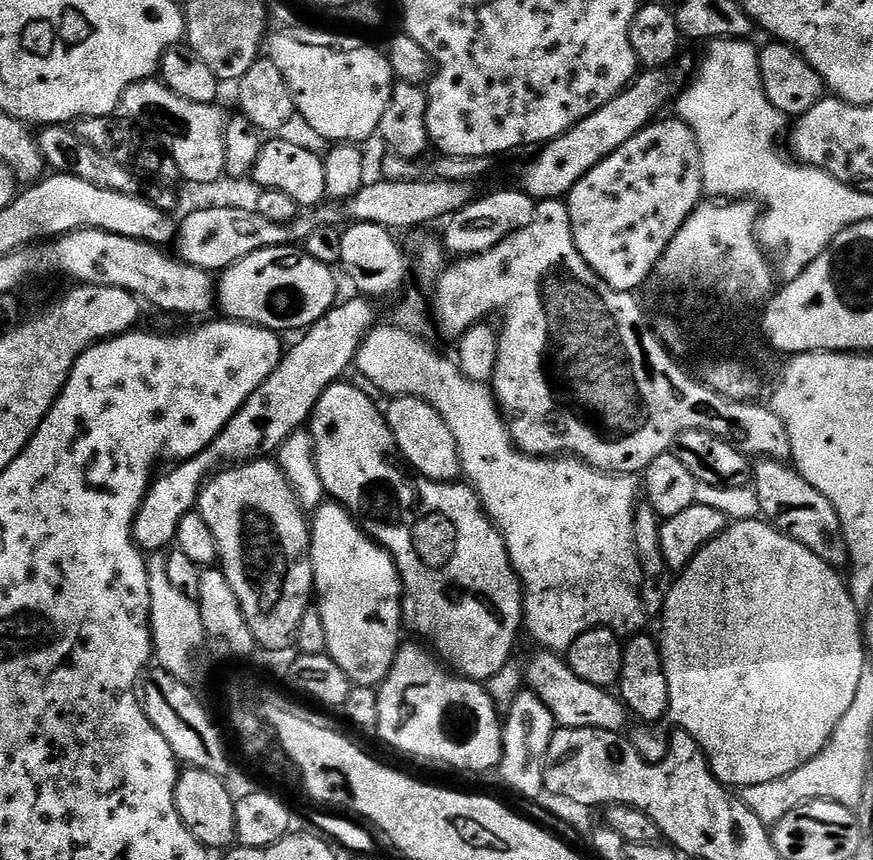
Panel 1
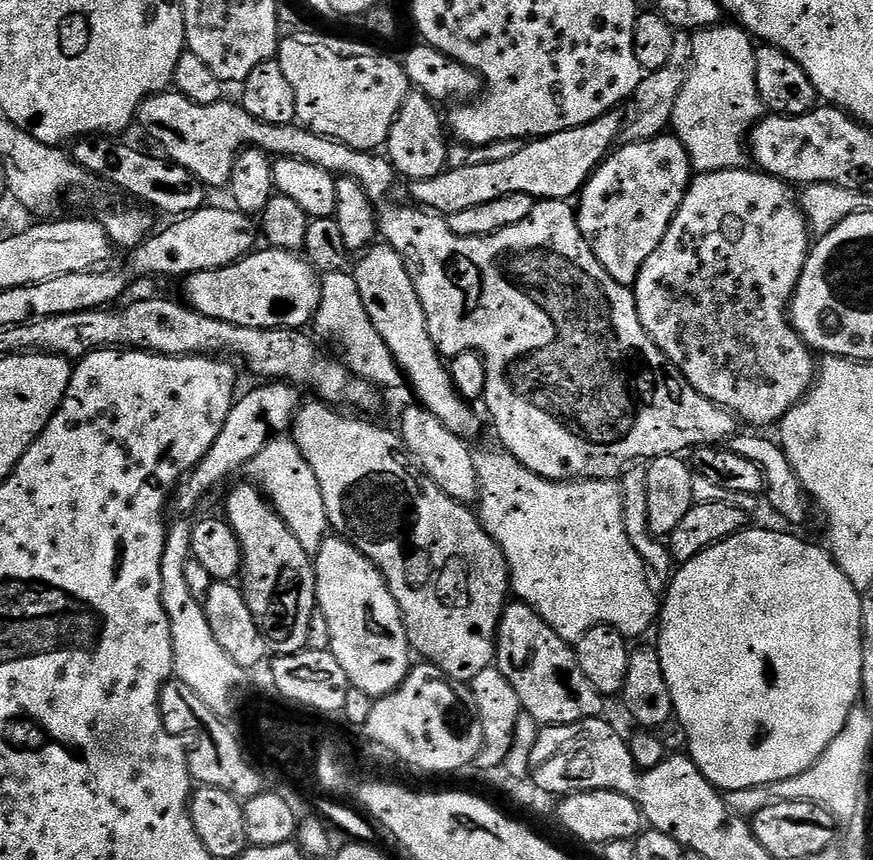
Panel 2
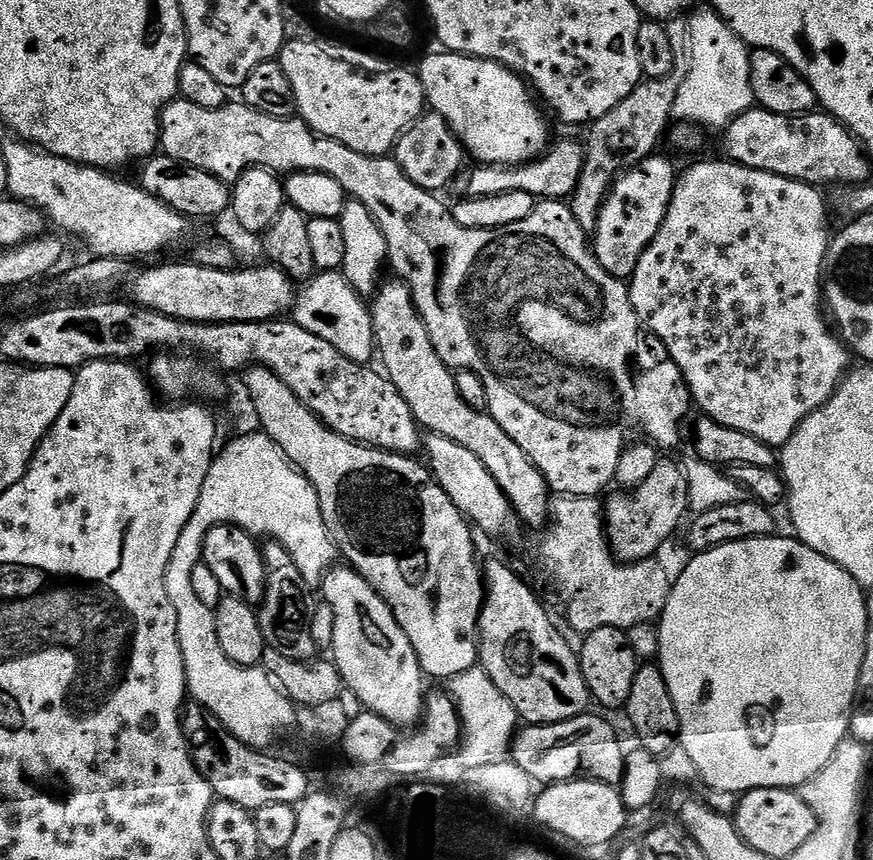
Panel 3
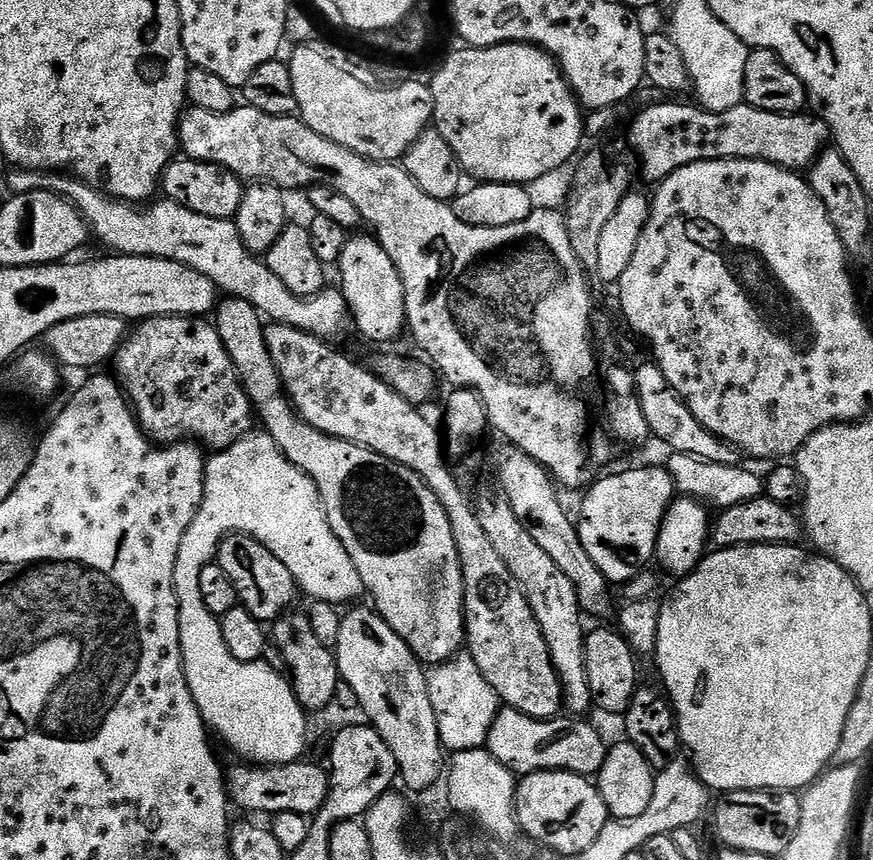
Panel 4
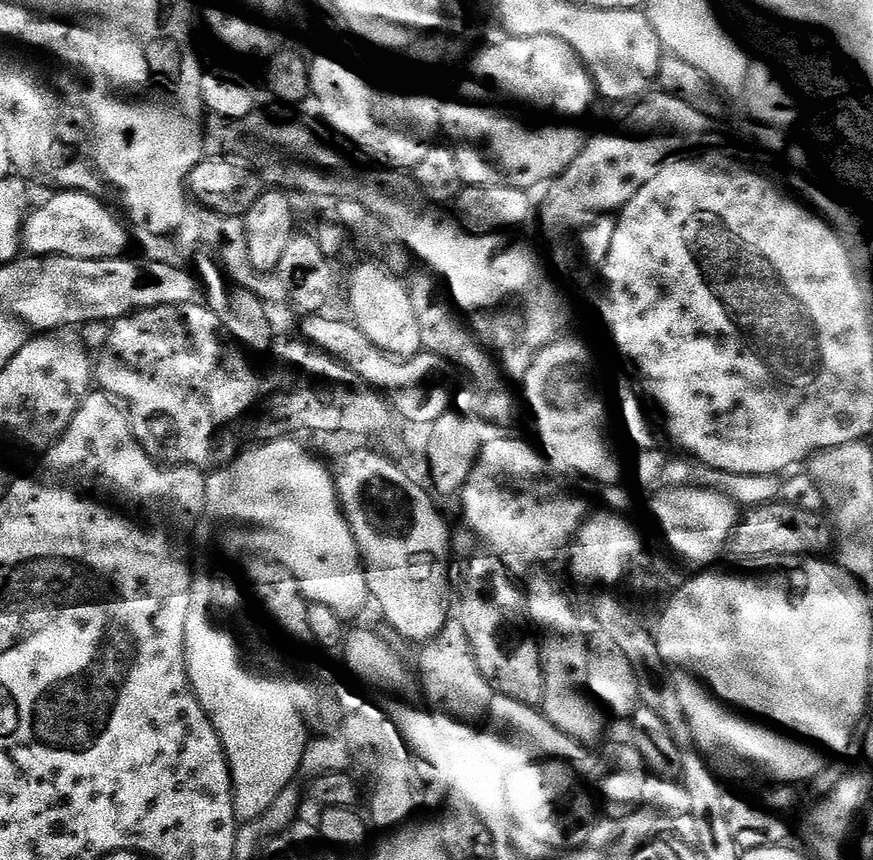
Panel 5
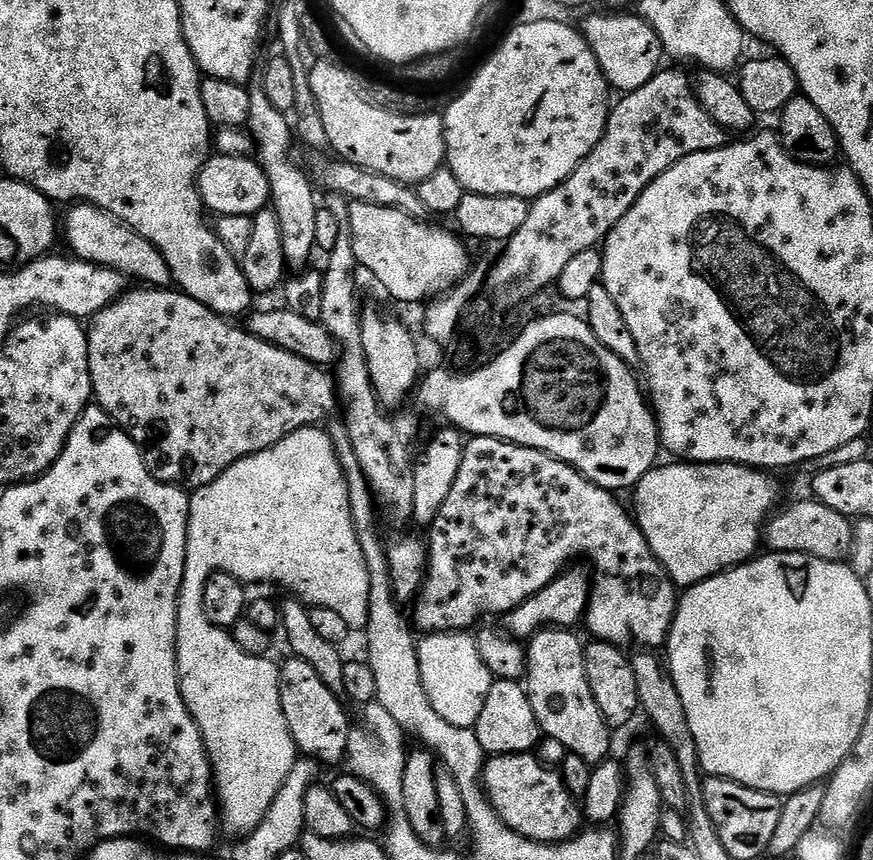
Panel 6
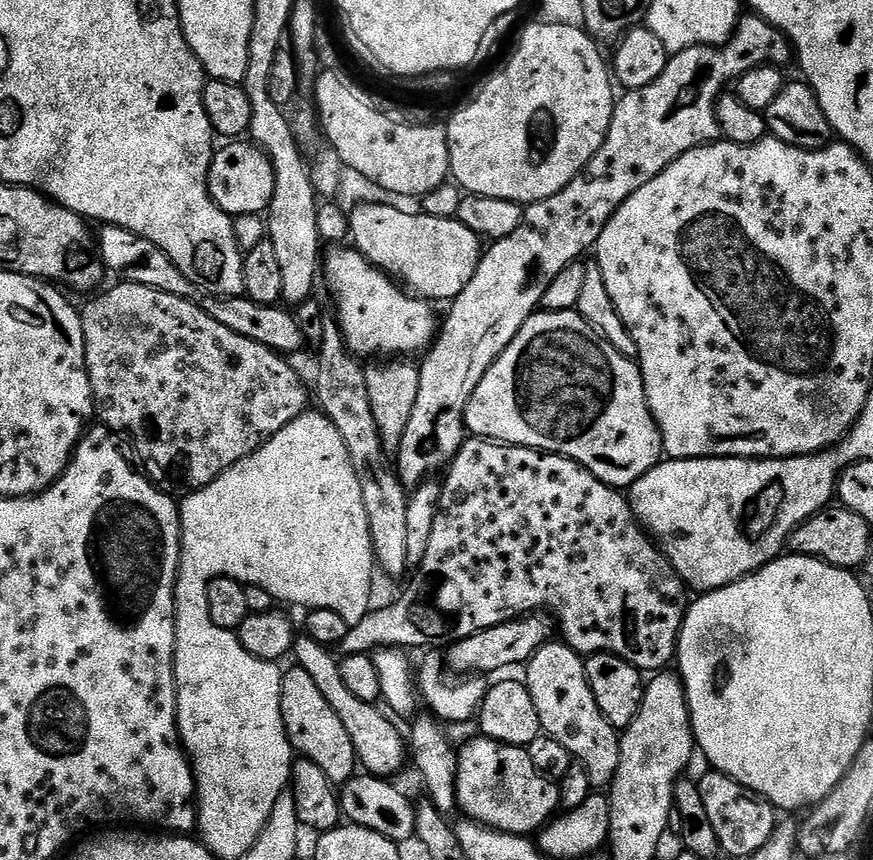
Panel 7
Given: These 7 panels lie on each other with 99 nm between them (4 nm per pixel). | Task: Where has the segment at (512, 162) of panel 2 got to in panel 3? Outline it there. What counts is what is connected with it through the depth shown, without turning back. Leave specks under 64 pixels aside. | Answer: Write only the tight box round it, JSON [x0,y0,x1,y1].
[468,140,585,200]

